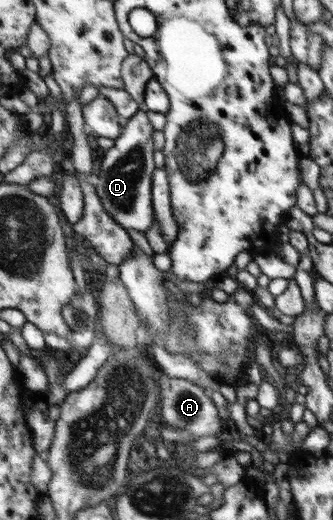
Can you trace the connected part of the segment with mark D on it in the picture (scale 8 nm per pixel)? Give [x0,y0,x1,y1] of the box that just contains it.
[95,108,153,233]

